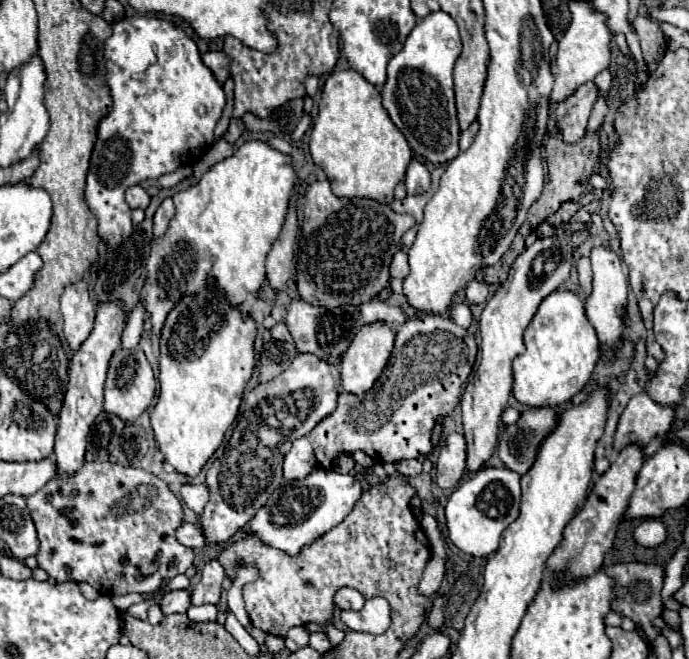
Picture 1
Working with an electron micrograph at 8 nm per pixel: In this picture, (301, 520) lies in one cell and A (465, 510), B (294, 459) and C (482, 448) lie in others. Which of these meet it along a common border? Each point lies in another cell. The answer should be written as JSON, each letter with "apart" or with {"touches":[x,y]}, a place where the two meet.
{"A":"apart","B":{"touches":[299,478]},"C":"apart"}

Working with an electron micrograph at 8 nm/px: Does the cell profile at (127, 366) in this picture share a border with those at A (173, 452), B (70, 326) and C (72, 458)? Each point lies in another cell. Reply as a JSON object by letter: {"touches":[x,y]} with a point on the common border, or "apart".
{"A":{"touches":[157,392]},"B":"apart","C":{"touches":[106,378]}}

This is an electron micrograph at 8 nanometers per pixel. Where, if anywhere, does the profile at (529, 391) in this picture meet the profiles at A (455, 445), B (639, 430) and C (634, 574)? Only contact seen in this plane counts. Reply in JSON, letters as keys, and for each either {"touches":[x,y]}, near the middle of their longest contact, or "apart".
{"A":"apart","B":"apart","C":"apart"}

